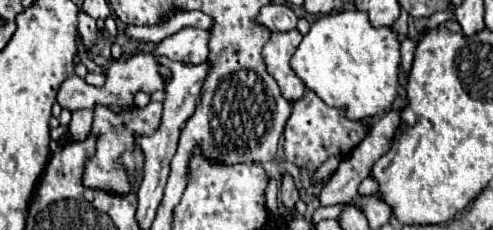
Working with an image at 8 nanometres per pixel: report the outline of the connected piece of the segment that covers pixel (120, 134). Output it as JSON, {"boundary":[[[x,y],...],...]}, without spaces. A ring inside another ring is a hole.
{"boundary":[[[151,101],[145,109],[129,109],[129,111],[121,111],[121,113],[113,113],[107,107],[95,107],[95,119],[93,119],[93,129],[89,135],[97,137],[97,153],[93,159],[87,161],[85,165],[85,175],[83,175],[83,183],[87,187],[97,187],[97,189],[105,189],[105,191],[115,191],[115,193],[127,193],[131,189],[129,185],[129,175],[127,171],[119,165],[119,155],[127,149],[133,149],[135,139],[133,133],[139,135],[153,135],[159,127],[159,119],[161,119],[161,111],[163,111],[163,103]]]}

